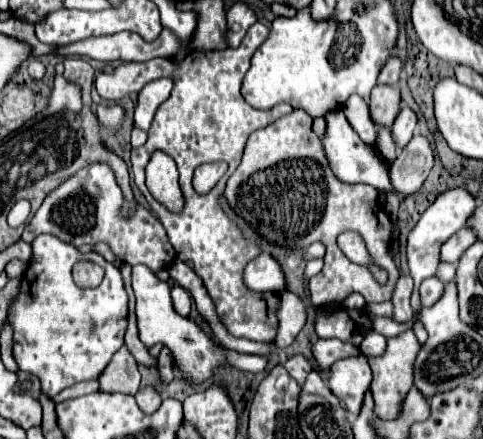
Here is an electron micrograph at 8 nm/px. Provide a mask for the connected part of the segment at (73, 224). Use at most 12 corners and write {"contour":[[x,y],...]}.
{"contour":[[112,168],[68,178],[24,228],[72,246],[106,242],[152,272],[176,252],[144,206],[120,218]]}

